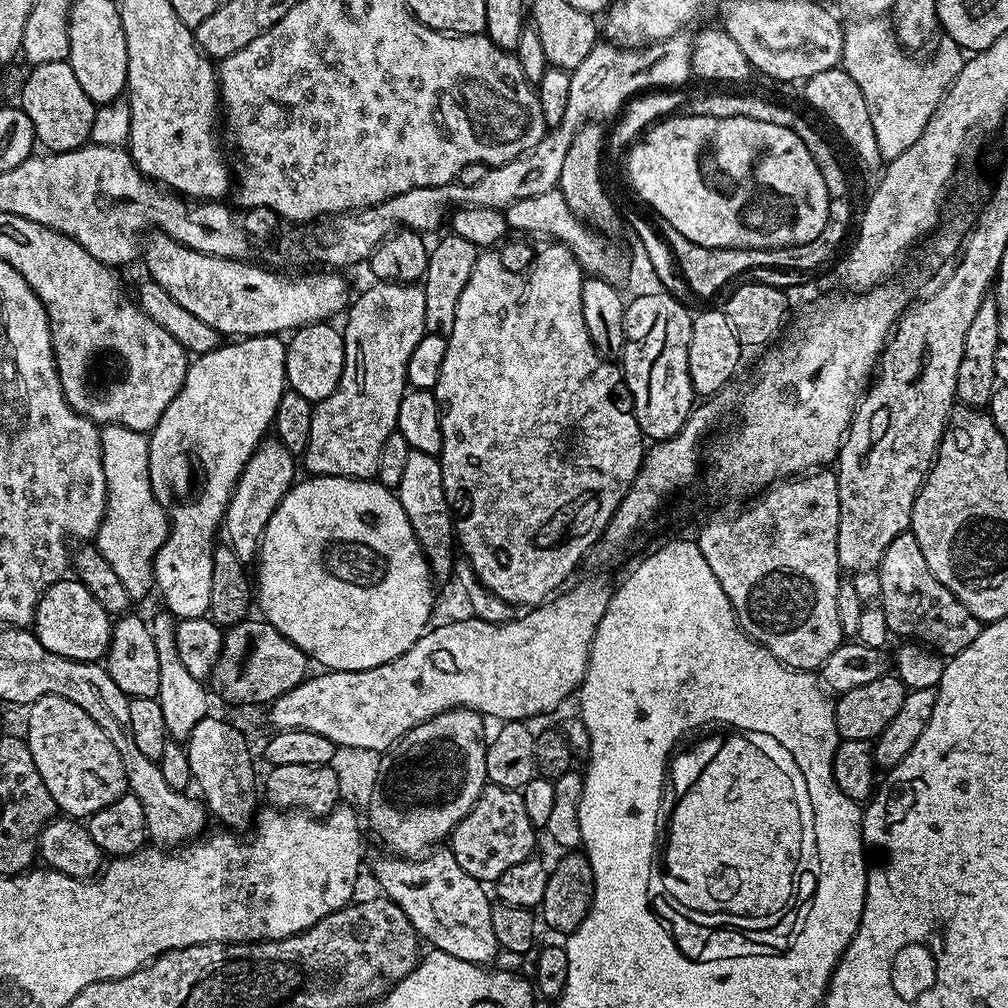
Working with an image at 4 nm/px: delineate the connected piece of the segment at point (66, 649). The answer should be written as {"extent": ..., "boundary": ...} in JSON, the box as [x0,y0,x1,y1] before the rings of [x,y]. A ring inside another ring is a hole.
{"extent":[34,578,113,662],"boundary":[[[65,578],[54,582],[42,594],[36,607],[34,634],[46,650],[71,660],[100,662],[105,659],[108,643],[112,637],[113,617],[75,578]]]}

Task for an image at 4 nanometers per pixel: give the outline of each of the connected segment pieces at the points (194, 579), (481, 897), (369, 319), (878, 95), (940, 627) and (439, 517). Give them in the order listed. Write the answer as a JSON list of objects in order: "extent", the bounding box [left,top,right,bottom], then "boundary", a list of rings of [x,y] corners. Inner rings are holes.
[{"extent":[148,335,286,620],"boundary":[[[279,335],[245,336],[221,343],[220,347],[196,356],[189,363],[182,390],[166,406],[162,418],[148,436],[150,454],[150,482],[158,494],[172,492],[166,499],[170,531],[166,542],[156,552],[152,562],[154,588],[165,600],[173,617],[185,620],[208,616],[210,606],[210,578],[214,574],[212,550],[218,529],[224,523],[228,498],[235,490],[238,478],[254,450],[265,439],[264,432],[273,427],[278,402],[286,390],[284,379],[285,341]]]},{"extent":[370,850,498,965],"boundary":[[[451,850],[444,852],[432,852],[429,856],[424,856],[421,860],[380,860],[376,865],[371,865],[370,871],[382,882],[382,887],[386,897],[395,902],[400,907],[402,914],[410,918],[414,926],[417,937],[421,941],[429,940],[431,947],[438,951],[445,951],[455,958],[460,958],[465,962],[472,962],[481,965],[491,965],[498,953],[498,945],[494,934],[493,923],[491,922],[491,912],[493,901],[483,883],[474,879],[454,858]]]},{"extent":[302,282,426,480],"boundary":[[[372,282],[372,285],[351,301],[347,309],[348,325],[343,325],[344,369],[338,386],[325,400],[312,409],[310,442],[302,454],[302,464],[313,476],[349,476],[352,480],[367,480],[375,477],[378,458],[386,438],[396,431],[398,406],[409,387],[408,363],[414,346],[426,335],[424,311],[426,294],[416,282]]]},{"extent":[840,19,965,161],"boundary":[[[887,19],[856,20],[844,29],[840,64],[844,72],[858,82],[862,98],[866,98],[866,110],[870,110],[870,122],[874,125],[874,138],[878,140],[878,150],[885,161],[898,158],[898,154],[910,150],[910,146],[922,138],[926,122],[930,122],[941,98],[962,70],[965,49],[959,48],[953,40],[941,40],[929,60],[915,60],[912,57],[915,55],[909,54],[898,43]]]},{"extent":[878,531,982,658],"boundary":[[[912,531],[898,534],[898,538],[886,546],[878,571],[881,578],[878,604],[884,609],[886,626],[893,637],[904,636],[900,638],[919,642],[944,658],[957,656],[978,638],[982,621],[974,618],[949,588],[934,578],[934,570],[926,566],[922,546],[918,546],[918,538],[914,538]]]},{"extent":[398,451,454,577],"boundary":[[[409,451],[406,458],[406,471],[398,489],[402,510],[410,518],[416,540],[424,550],[433,577],[451,577],[454,572],[454,517],[448,507],[446,490],[442,486],[442,466],[437,457],[421,452]]]}]

